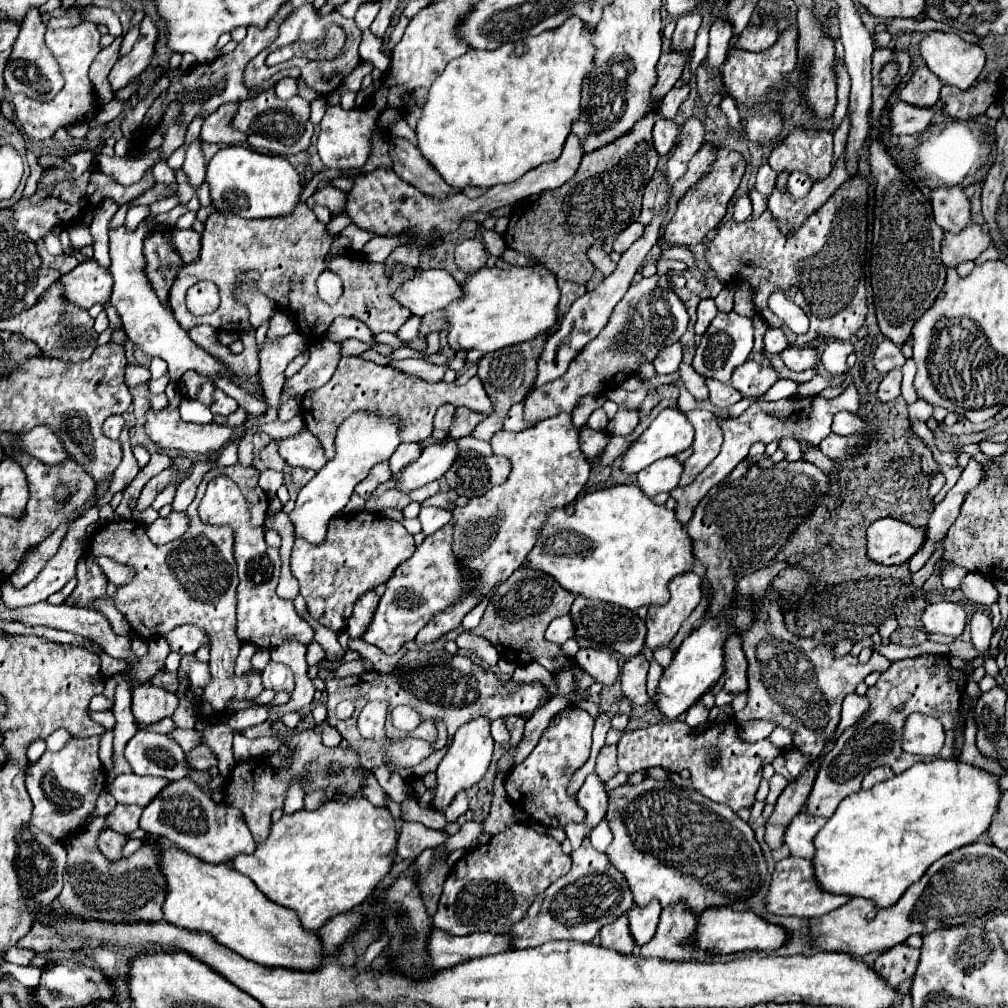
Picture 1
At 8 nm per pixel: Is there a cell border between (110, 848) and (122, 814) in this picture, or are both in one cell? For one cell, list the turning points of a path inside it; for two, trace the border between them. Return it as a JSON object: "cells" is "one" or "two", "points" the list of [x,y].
{"cells":"two","points":[[107,827],[111,828],[113,831],[116,831],[117,833],[122,833],[126,835]]}

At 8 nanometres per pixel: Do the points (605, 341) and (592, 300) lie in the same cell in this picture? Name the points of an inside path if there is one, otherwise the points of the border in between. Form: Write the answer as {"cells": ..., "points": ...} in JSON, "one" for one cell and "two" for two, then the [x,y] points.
{"cells":"two","points":[[563,376],[570,367],[571,361],[587,346],[589,341],[595,339],[603,330],[615,305],[625,296],[632,283]]}

